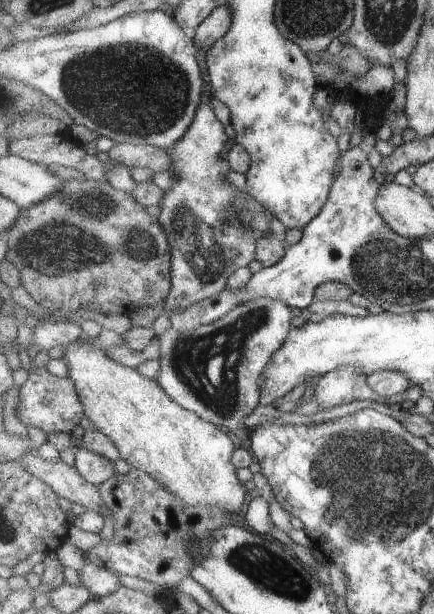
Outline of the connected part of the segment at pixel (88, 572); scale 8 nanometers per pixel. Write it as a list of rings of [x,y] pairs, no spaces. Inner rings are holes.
[[[91,562],[85,563],[85,566],[79,571],[79,583],[82,587],[87,587],[95,597],[104,597],[122,587],[120,577],[111,570],[102,566],[99,568]]]

